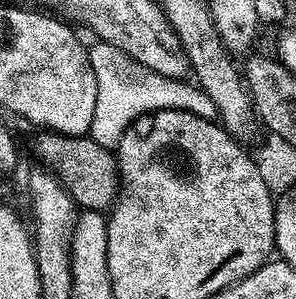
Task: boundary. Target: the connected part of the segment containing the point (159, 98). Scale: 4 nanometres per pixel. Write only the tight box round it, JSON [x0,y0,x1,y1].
[89,42,214,149]

